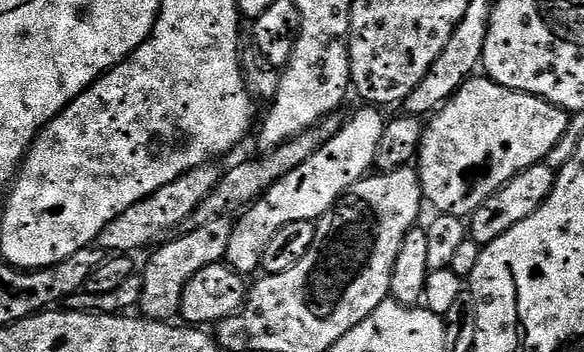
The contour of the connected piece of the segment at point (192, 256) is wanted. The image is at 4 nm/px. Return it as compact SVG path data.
M212 226L192 228L185 236L177 235L172 238L177 238L177 240L169 239L167 242L161 243L151 253L153 256L149 258L148 265L145 268L143 265L142 268L144 281L142 282L142 298L138 305L139 311L147 319L175 321L180 314L184 287L190 282L190 278L194 278L194 274L198 274L198 270L202 270L206 266L221 263L226 240L223 235L216 236L216 230Z

